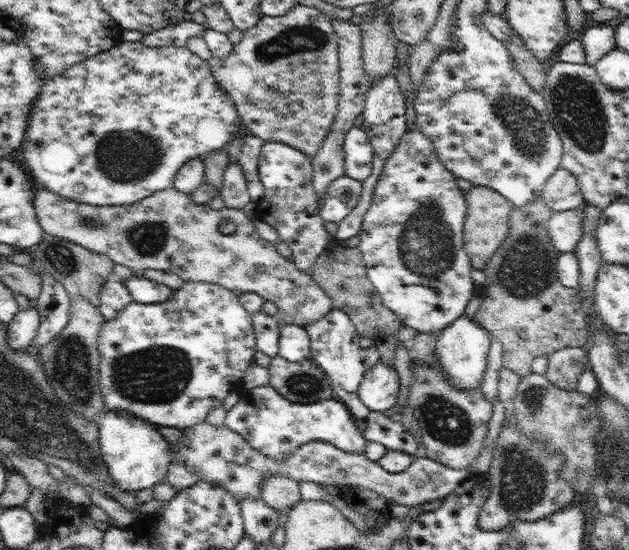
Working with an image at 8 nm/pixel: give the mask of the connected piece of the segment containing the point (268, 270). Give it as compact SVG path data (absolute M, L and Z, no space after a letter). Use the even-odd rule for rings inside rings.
M40 185L35 186L33 206L45 234L109 256L115 264L131 268L135 275L142 276L143 270L154 268L174 272L185 281L221 285L237 296L255 292L277 306L275 317L279 324L303 327L317 322L333 308L331 298L319 283L279 254L274 243L263 240L242 209L213 210L208 203L195 204L192 194L183 194L174 187L135 204L97 206L77 202ZM222 218L235 223L234 233L219 231Z

